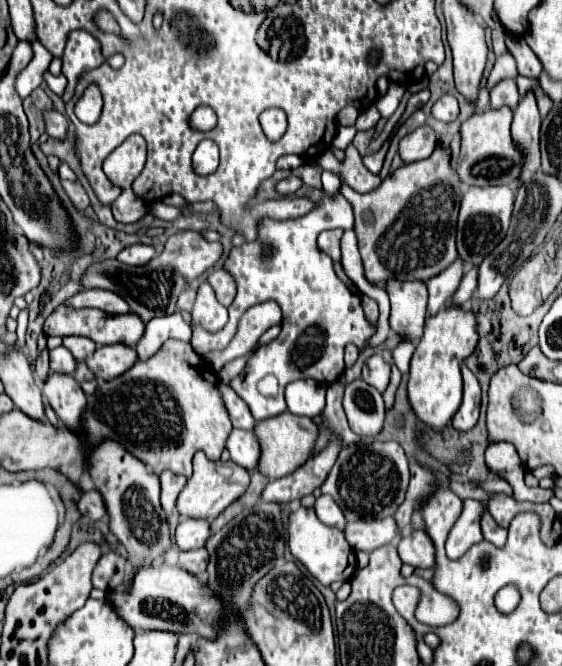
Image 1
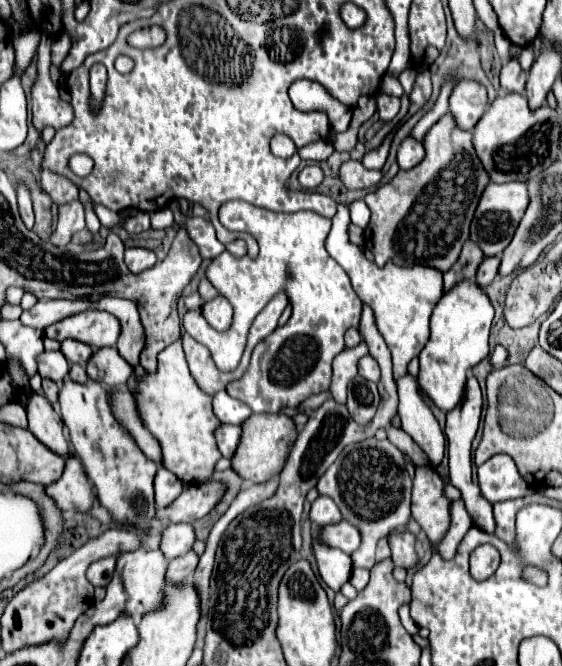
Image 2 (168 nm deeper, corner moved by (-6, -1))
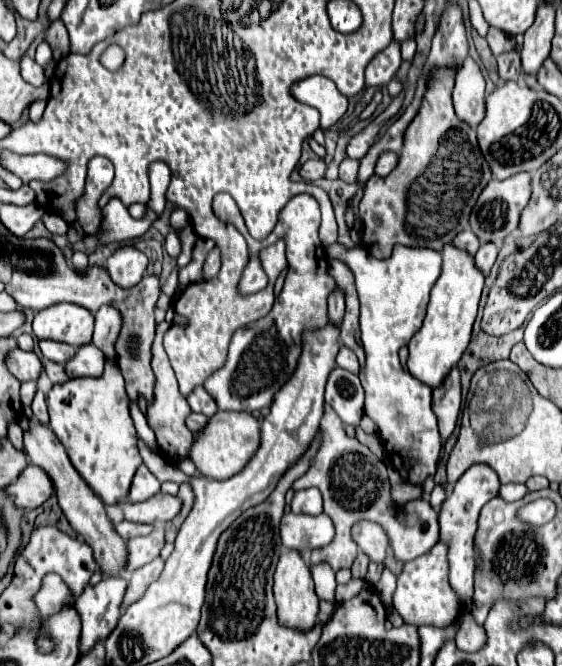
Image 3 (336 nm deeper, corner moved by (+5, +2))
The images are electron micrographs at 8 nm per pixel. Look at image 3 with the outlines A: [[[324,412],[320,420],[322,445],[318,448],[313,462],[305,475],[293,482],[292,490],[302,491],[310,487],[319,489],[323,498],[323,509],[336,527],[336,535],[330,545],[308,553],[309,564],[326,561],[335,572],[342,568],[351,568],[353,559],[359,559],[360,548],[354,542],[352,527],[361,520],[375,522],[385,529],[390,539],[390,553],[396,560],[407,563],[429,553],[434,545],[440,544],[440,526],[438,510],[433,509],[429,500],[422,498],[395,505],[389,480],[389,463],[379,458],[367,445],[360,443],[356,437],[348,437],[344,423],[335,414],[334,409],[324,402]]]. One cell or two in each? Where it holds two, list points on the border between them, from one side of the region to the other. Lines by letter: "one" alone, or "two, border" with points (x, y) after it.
A: one

